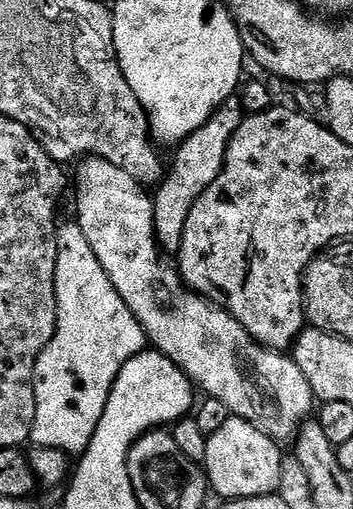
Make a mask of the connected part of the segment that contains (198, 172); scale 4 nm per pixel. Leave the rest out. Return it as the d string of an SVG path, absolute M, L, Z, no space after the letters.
M234 95L226 99L216 111L185 141L181 142L173 162L168 162L167 172L156 186L153 198L153 218L155 219L155 235L157 248L165 255L176 255L181 251L183 231L187 231L187 215L191 215L191 207L219 179L219 171L223 171L223 163L227 159L227 147L231 147L231 139L235 131L239 131L239 123L247 114L241 110L240 96Z

